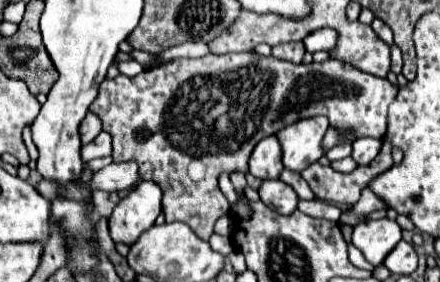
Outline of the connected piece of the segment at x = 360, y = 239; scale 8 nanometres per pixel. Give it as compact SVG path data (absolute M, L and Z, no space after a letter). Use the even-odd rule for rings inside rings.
M390 218L360 222L352 230L354 246L364 254L364 258L372 266L380 266L400 240L402 228L396 224L396 220Z

